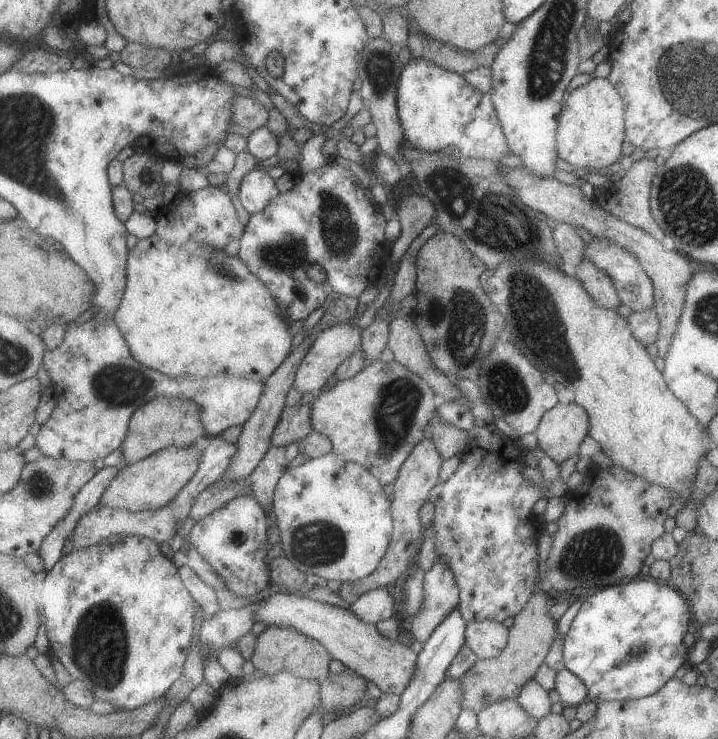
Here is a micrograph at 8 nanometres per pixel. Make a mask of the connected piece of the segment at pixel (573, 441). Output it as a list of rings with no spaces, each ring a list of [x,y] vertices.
[[[558,403],[541,418],[535,435],[540,450],[560,464],[579,454],[580,444],[589,435],[588,413],[574,403]]]

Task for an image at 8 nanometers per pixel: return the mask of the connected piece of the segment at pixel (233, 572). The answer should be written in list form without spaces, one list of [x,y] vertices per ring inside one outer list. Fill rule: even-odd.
[[[254,494],[235,498],[225,507],[215,510],[211,515],[198,521],[190,534],[191,542],[199,548],[202,556],[208,559],[219,575],[226,581],[227,588],[242,598],[250,598],[270,588],[273,580],[273,562],[270,556],[269,512]]]

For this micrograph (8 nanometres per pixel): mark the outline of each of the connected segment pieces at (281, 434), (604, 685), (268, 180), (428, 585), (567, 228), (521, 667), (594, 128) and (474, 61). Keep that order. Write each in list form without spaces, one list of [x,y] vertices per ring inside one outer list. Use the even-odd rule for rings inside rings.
[[[314,401],[285,408],[282,420],[276,429],[273,444],[288,448],[294,441],[304,440],[315,431],[313,423]]]
[[[651,577],[600,588],[583,602],[565,635],[565,667],[586,685],[588,699],[592,701],[632,700],[654,694],[676,674],[680,666],[688,665],[690,652],[684,645],[684,636],[693,618],[692,608],[683,594],[670,584]]]
[[[260,165],[246,176],[242,183],[241,202],[251,215],[264,212],[273,203],[274,198],[282,193],[277,180],[268,172],[269,165]]]
[[[436,558],[434,566],[425,574],[421,610],[409,620],[415,640],[425,643],[458,606],[459,588],[454,573],[441,559]]]
[[[558,224],[553,239],[564,263],[564,268],[572,273],[585,259],[587,243],[579,236],[575,228],[568,224]]]
[[[539,578],[539,591],[534,593],[526,606],[515,616],[515,623],[509,628],[509,641],[506,648],[491,659],[478,659],[472,668],[461,676],[461,706],[469,709],[476,716],[488,706],[488,702],[514,700],[521,693],[522,687],[534,679],[540,666],[546,662],[548,651],[558,638],[558,621],[549,613],[549,606],[544,602],[545,585]]]
[[[603,77],[580,86],[570,94],[557,128],[557,156],[576,168],[597,172],[621,158],[625,135],[625,106],[616,87]]]
[[[406,6],[396,8],[396,10],[409,22],[410,36],[407,43],[412,56],[416,58],[434,61],[443,69],[463,75],[479,66],[489,67],[498,52],[499,46],[493,43],[475,51],[462,50],[454,45],[442,43],[422,32],[418,23],[408,15],[409,12],[406,10]]]

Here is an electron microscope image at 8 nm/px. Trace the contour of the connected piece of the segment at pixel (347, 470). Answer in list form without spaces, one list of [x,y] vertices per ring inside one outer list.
[[[334,451],[323,457],[312,459],[299,467],[288,469],[277,488],[275,510],[279,523],[281,524],[282,542],[284,543],[286,556],[290,557],[307,575],[316,574],[326,578],[328,581],[341,580],[342,583],[348,581],[352,582],[365,579],[373,572],[376,572],[378,570],[378,565],[381,563],[381,560],[385,558],[386,551],[389,548],[388,542],[391,542],[390,534],[393,534],[393,510],[390,510],[390,500],[388,500],[386,494],[384,494],[381,481],[378,480],[378,477],[366,465],[348,461]]]

